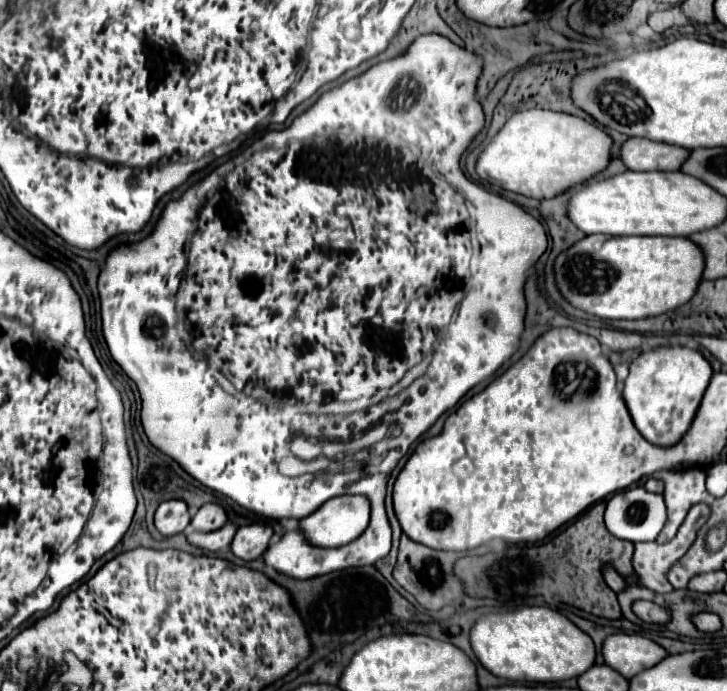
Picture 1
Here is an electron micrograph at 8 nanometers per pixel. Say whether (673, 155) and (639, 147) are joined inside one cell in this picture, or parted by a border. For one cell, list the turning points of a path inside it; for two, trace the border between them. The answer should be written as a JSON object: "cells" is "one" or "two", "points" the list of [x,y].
{"cells":"one","points":[[656,150]]}

